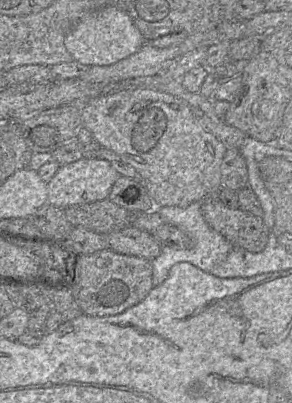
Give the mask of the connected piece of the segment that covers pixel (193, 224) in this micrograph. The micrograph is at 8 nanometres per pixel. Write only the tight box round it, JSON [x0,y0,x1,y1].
[152,201,233,286]

